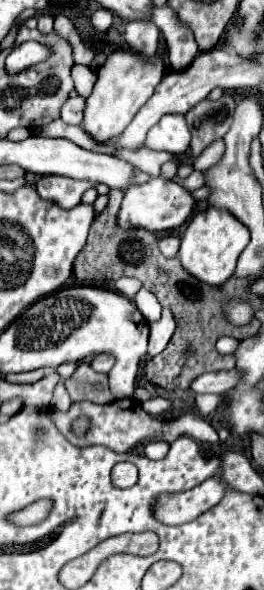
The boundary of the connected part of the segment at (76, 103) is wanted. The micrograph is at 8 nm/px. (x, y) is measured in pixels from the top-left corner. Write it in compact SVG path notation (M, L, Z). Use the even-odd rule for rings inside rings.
M76 96L76 98L68 98L64 102L64 106L60 108L60 118L66 124L82 124L82 110L84 110L84 98Z

